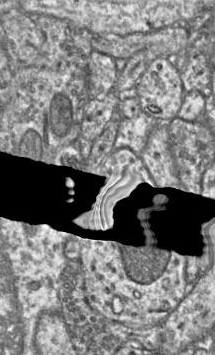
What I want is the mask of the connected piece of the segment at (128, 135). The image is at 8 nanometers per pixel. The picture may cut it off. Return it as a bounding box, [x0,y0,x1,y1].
[113,110,160,155]

